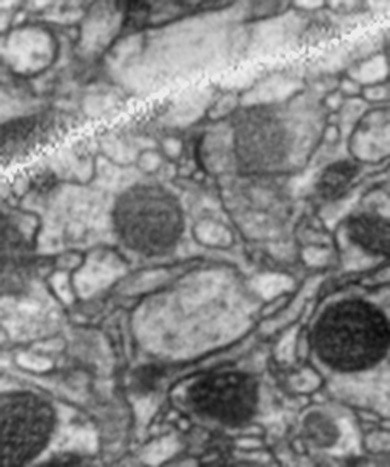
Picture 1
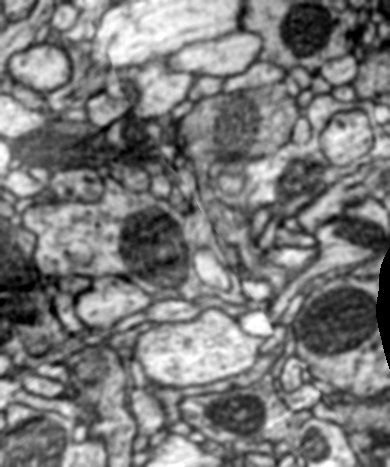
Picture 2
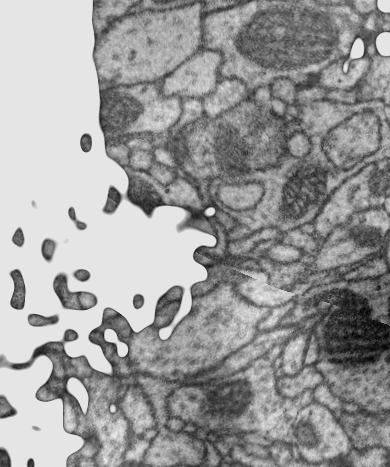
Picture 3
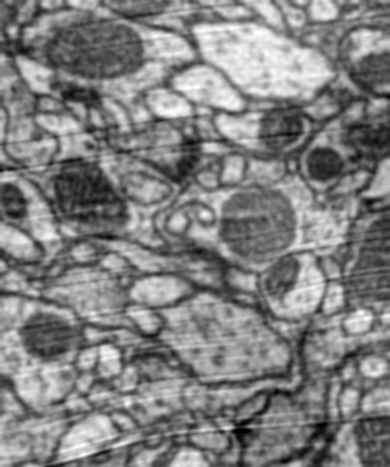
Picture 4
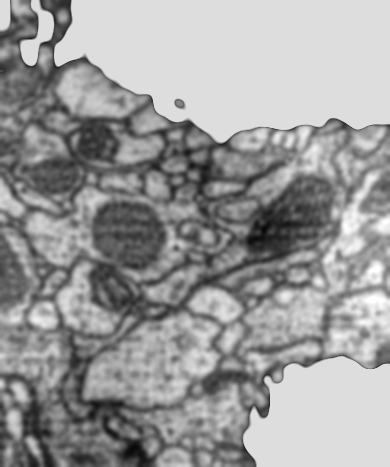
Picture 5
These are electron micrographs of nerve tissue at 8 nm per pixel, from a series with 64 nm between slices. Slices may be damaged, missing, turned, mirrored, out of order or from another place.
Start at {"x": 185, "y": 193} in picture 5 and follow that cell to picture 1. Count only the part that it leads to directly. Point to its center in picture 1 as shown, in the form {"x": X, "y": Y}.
{"x": 169, "y": 172}

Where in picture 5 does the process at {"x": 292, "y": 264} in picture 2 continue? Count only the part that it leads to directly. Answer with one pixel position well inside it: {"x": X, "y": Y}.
{"x": 262, "y": 287}

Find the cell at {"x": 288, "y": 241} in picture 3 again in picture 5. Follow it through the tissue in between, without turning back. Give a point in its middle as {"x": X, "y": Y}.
{"x": 296, "y": 276}

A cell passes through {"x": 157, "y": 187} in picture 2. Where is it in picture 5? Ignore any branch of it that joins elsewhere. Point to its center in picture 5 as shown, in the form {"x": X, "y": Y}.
{"x": 158, "y": 185}

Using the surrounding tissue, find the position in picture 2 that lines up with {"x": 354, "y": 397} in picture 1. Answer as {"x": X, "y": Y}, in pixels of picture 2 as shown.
{"x": 334, "y": 378}

